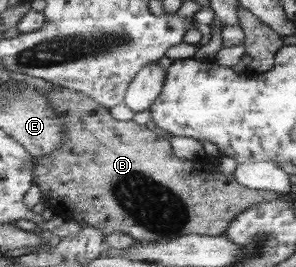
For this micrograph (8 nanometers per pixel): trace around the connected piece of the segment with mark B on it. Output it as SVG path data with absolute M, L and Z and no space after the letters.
M55 86L53 89L49 92L43 92L46 93L46 97L51 101L51 104L57 109L57 112L61 113L61 118L63 119L63 122L65 123L65 143L63 143L63 147L60 149L57 149L54 153L51 155L42 156L40 158L37 158L35 160L35 165L37 166L35 168L35 183L39 186L39 189L42 191L42 195L48 196L51 199L51 205L48 207L52 212L54 212L55 215L62 216L63 218L74 220L80 223L80 225L93 225L94 227L97 227L98 229L101 229L101 232L104 235L110 235L112 231L122 231L122 233L125 233L126 235L129 235L134 240L144 241L144 240L153 240L153 241L168 241L173 240L178 237L182 237L184 235L188 234L198 234L198 235L210 235L210 236L224 236L225 233L228 231L228 228L231 227L231 223L240 215L240 212L246 211L247 209L250 209L251 207L255 207L255 205L260 205L261 203L264 203L265 201L272 201L280 196L279 193L274 193L273 191L264 191L263 189L250 189L249 187L246 187L245 185L242 185L241 183L238 183L238 180L235 178L235 174L220 174L218 170L216 169L217 164L217 158L211 157L209 159L198 159L198 160L192 160L188 161L187 159L180 159L179 157L176 157L176 154L174 153L171 141L168 141L168 138L165 134L163 134L158 129L150 130L148 127L143 125L139 125L136 123L136 121L133 120L127 120L127 121L119 121L114 119L112 117L112 113L110 113L110 108L107 106L100 105L100 102L94 101L94 99L88 97L88 95L70 90L69 88L62 88L62 86Z

